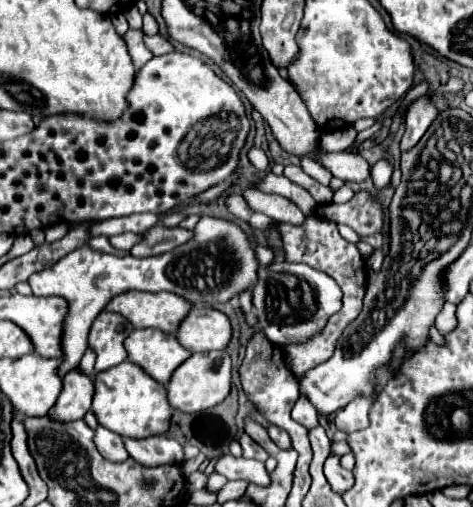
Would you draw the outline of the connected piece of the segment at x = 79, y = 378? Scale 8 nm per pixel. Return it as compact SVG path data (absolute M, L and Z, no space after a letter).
M80 367L68 371L64 375L64 389L58 397L58 403L50 409L50 415L60 421L74 421L82 419L90 411L92 395L94 395L94 381L90 375L84 375Z

